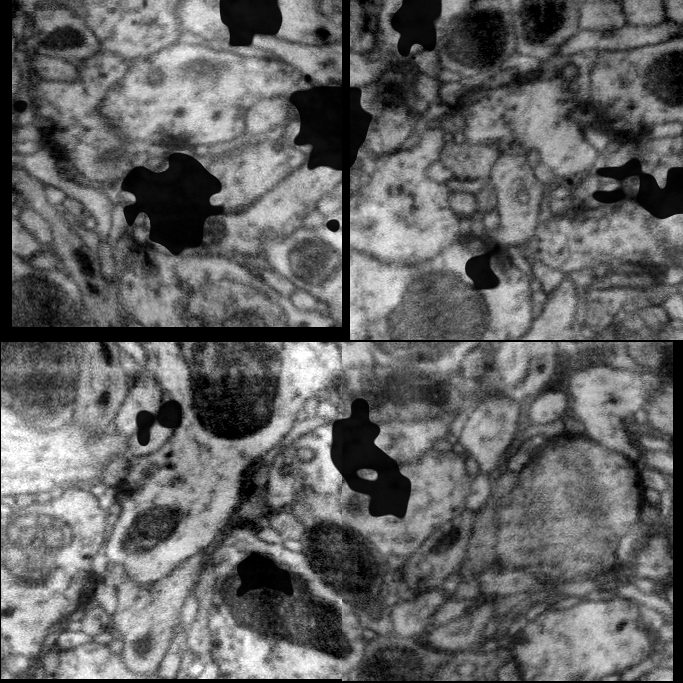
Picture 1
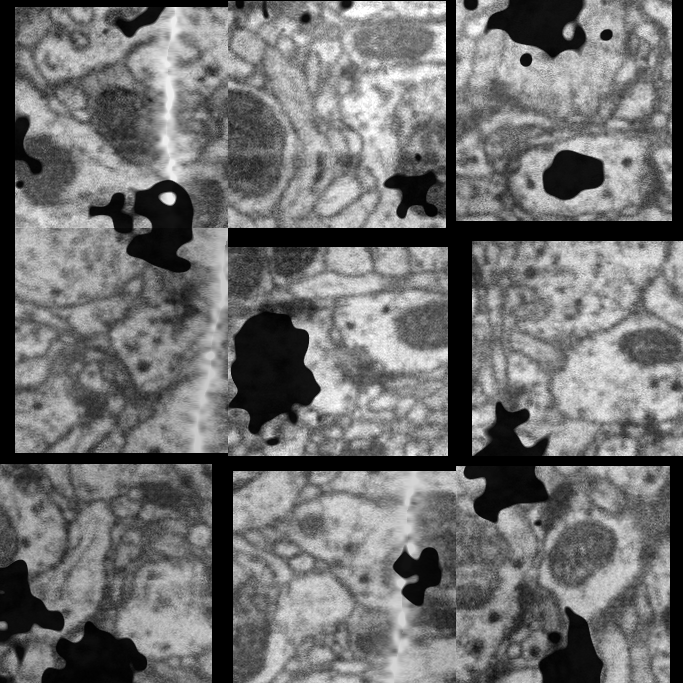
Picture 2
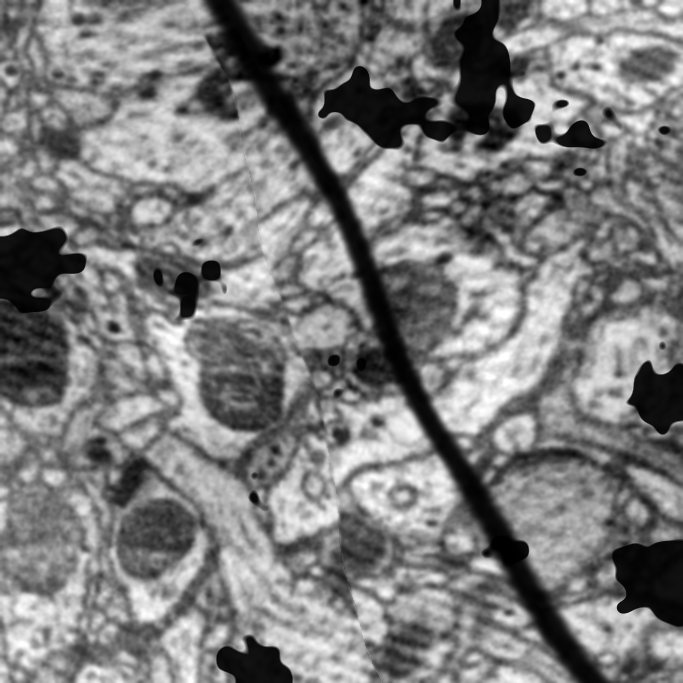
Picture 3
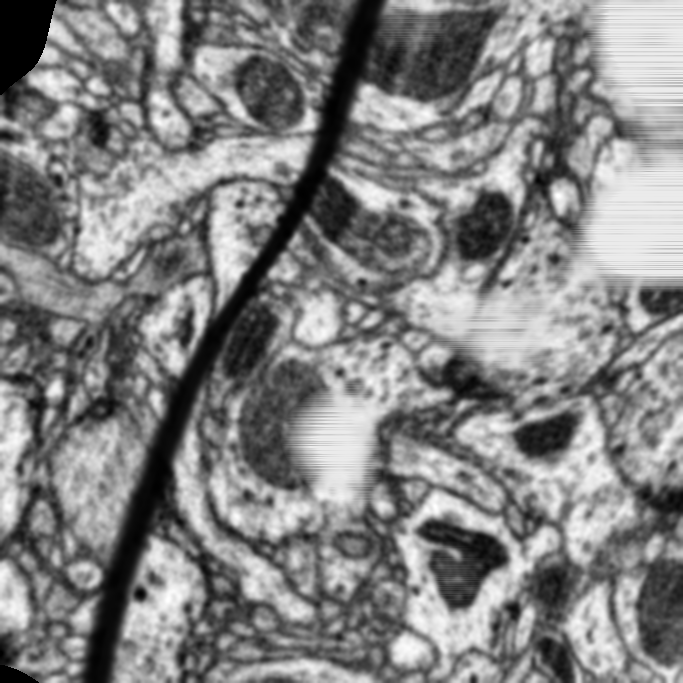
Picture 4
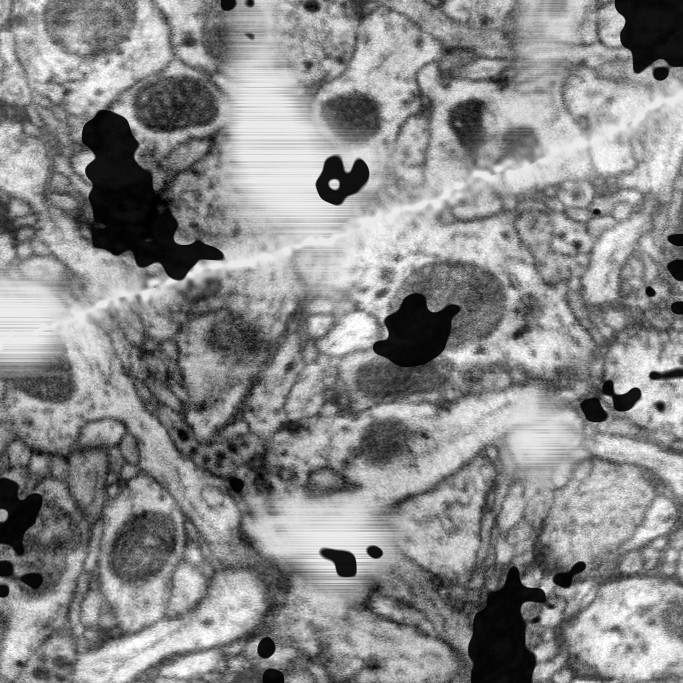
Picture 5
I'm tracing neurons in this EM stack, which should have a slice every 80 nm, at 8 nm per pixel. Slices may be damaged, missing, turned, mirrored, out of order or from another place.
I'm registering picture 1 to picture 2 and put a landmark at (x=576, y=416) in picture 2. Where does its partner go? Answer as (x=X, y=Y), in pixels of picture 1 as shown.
(x=116, y=141)

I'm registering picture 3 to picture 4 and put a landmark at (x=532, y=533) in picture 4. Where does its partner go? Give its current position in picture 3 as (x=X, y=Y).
(x=427, y=84)

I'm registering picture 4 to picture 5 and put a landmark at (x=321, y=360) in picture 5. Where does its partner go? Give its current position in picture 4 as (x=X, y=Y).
(x=307, y=297)

